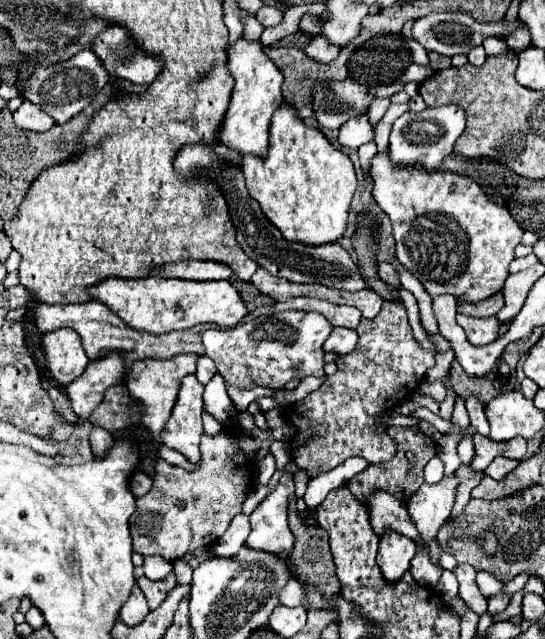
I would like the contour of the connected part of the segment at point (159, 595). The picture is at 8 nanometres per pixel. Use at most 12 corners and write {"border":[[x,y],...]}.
{"border":[[175,574],[167,580],[151,582],[141,576],[137,586],[143,590],[149,608],[155,608],[177,586]]}

